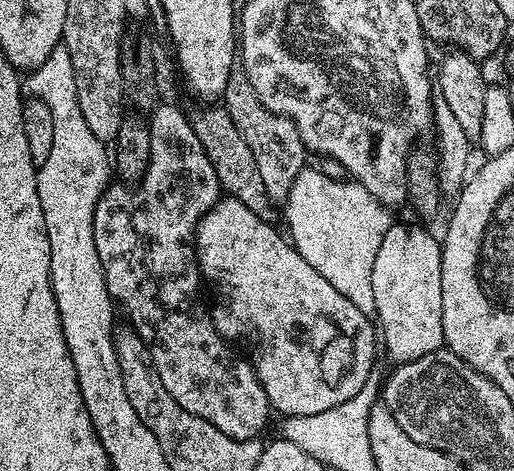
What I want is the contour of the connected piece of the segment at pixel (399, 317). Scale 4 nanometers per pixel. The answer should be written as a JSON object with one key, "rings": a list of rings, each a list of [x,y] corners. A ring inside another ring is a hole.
{"rings":[[[391,222],[380,249],[376,249],[376,261],[372,261],[372,297],[376,301],[377,326],[380,328],[380,343],[386,346],[386,355],[395,364],[407,363],[439,350],[444,343],[442,324],[442,244],[433,239],[422,227],[410,223]]]}

